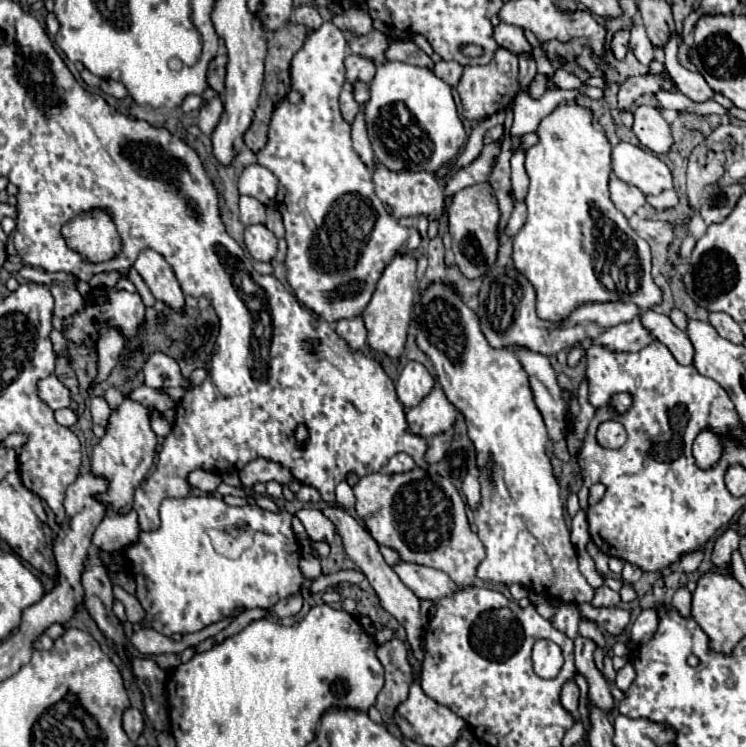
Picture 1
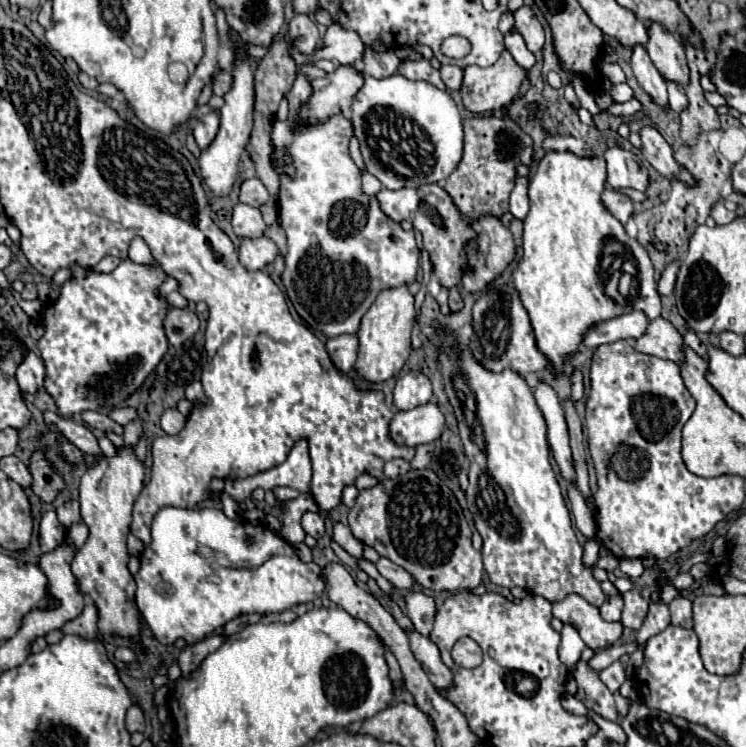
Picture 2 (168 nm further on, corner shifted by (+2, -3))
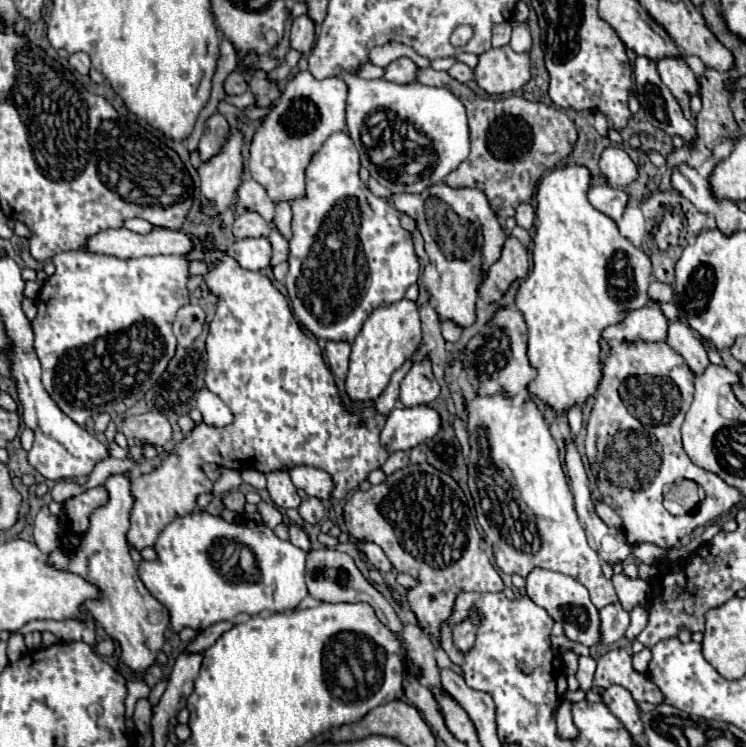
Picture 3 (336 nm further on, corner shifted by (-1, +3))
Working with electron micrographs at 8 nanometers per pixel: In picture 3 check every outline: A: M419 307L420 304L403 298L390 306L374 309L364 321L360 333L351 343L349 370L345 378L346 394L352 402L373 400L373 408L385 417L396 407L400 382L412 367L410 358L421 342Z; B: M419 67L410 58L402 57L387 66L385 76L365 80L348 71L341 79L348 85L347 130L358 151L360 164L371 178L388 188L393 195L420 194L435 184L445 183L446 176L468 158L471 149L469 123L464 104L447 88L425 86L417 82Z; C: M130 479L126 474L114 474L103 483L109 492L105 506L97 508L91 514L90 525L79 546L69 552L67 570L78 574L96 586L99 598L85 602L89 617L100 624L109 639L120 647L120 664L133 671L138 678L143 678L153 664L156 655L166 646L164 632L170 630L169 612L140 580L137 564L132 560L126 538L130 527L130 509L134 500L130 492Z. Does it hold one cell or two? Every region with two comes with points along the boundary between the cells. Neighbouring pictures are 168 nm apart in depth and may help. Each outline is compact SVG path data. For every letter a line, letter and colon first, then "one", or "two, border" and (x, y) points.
A: two, border (409, 359), (390, 377), (386, 387), (375, 401)
B: two, border (383, 77), (389, 81), (401, 83), (416, 81)
C: one

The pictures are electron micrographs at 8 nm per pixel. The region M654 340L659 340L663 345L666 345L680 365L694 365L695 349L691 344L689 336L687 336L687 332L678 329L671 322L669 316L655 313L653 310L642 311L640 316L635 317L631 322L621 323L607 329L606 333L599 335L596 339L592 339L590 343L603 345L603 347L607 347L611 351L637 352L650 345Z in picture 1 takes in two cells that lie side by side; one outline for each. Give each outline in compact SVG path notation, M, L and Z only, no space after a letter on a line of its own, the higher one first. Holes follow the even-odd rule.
M645 310L640 314L643 326L650 331L654 340L666 345L680 365L694 365L695 349L686 331L678 329L667 315Z
M640 316L628 323L607 329L606 333L592 339L590 343L603 345L611 351L637 352L654 341L653 335L643 326Z

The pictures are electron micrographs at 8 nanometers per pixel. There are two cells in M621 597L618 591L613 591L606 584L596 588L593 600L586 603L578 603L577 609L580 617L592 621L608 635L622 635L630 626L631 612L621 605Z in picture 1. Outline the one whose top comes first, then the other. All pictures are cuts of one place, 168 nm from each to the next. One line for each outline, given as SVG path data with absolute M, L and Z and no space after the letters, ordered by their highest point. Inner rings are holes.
M603 584L602 587L596 588L595 596L593 600L590 601L594 607L606 607L611 608L617 605L621 605L621 597L618 591L613 591L606 584Z
M590 602L578 603L580 617L592 621L608 635L622 635L630 626L631 612L624 607L594 607Z

